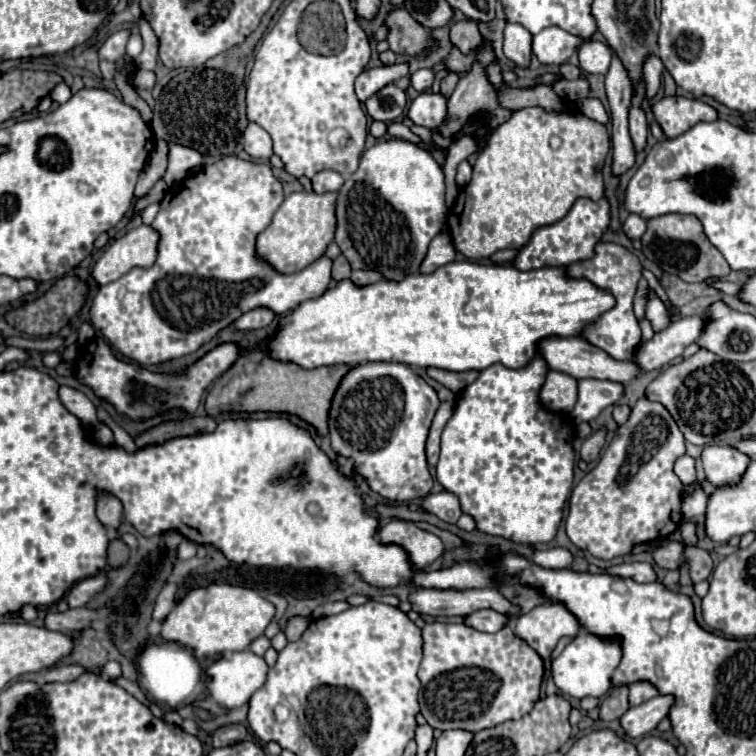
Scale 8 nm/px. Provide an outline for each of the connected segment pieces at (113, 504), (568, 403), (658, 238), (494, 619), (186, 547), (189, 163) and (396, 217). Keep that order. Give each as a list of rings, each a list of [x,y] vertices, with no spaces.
[[[98,493],[96,499],[96,515],[106,527],[118,527],[122,519],[122,503],[112,493]]]
[[[550,371],[540,387],[540,403],[546,411],[570,413],[576,403],[576,379],[558,371]]]
[[[660,215],[648,219],[648,229],[642,235],[642,253],[654,261],[662,271],[680,277],[682,281],[708,281],[708,279],[722,279],[730,273],[730,265],[726,263],[724,255],[708,241],[706,233],[692,215]]]
[[[480,609],[476,613],[464,615],[464,625],[472,627],[476,631],[486,631],[486,633],[496,633],[498,629],[504,627],[506,621],[508,621],[506,615],[496,613],[492,609]]]
[[[183,538],[180,545],[177,548],[176,560],[186,560],[187,558],[194,557],[196,555],[199,545],[194,542]]]
[[[172,145],[168,153],[168,169],[164,173],[166,185],[172,187],[174,183],[180,183],[190,169],[202,163],[204,163],[204,155],[196,153],[196,149],[188,149],[184,145]]]
[[[402,139],[378,141],[364,151],[360,167],[338,191],[334,241],[352,269],[374,269],[400,281],[418,273],[426,249],[444,221],[444,173],[432,153]]]

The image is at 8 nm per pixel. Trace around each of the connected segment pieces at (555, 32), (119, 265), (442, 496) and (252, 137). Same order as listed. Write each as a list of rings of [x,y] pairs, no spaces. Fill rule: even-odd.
[[[546,27],[534,35],[532,53],[542,65],[562,65],[570,59],[580,43],[580,37],[574,37],[560,27]]]
[[[140,225],[114,241],[96,261],[92,277],[98,285],[120,279],[134,267],[152,267],[156,261],[160,233],[152,225]]]
[[[440,491],[440,493],[430,493],[424,501],[422,501],[424,511],[434,513],[438,519],[446,521],[446,523],[456,523],[458,517],[462,515],[460,509],[460,499],[454,493],[448,491]]]
[[[248,123],[246,131],[242,133],[242,145],[244,151],[254,159],[268,159],[272,155],[272,139],[256,123]]]

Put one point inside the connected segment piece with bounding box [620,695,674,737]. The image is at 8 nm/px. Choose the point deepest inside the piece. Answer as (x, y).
(637, 721)

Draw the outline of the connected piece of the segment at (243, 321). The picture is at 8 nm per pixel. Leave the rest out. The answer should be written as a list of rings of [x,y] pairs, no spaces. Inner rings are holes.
[[[256,307],[256,309],[250,309],[248,313],[244,313],[236,321],[236,327],[238,329],[260,329],[260,327],[268,327],[274,319],[276,319],[276,313],[272,313],[272,309]]]

